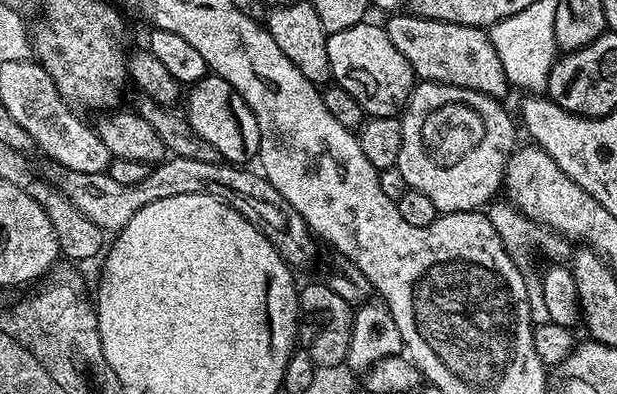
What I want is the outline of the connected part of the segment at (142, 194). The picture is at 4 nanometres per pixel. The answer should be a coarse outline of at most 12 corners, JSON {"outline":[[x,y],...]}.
{"outline":[[174,155],[138,184],[52,161],[42,178],[103,232],[163,197],[203,194],[247,217],[290,268],[313,232],[256,170]]}

